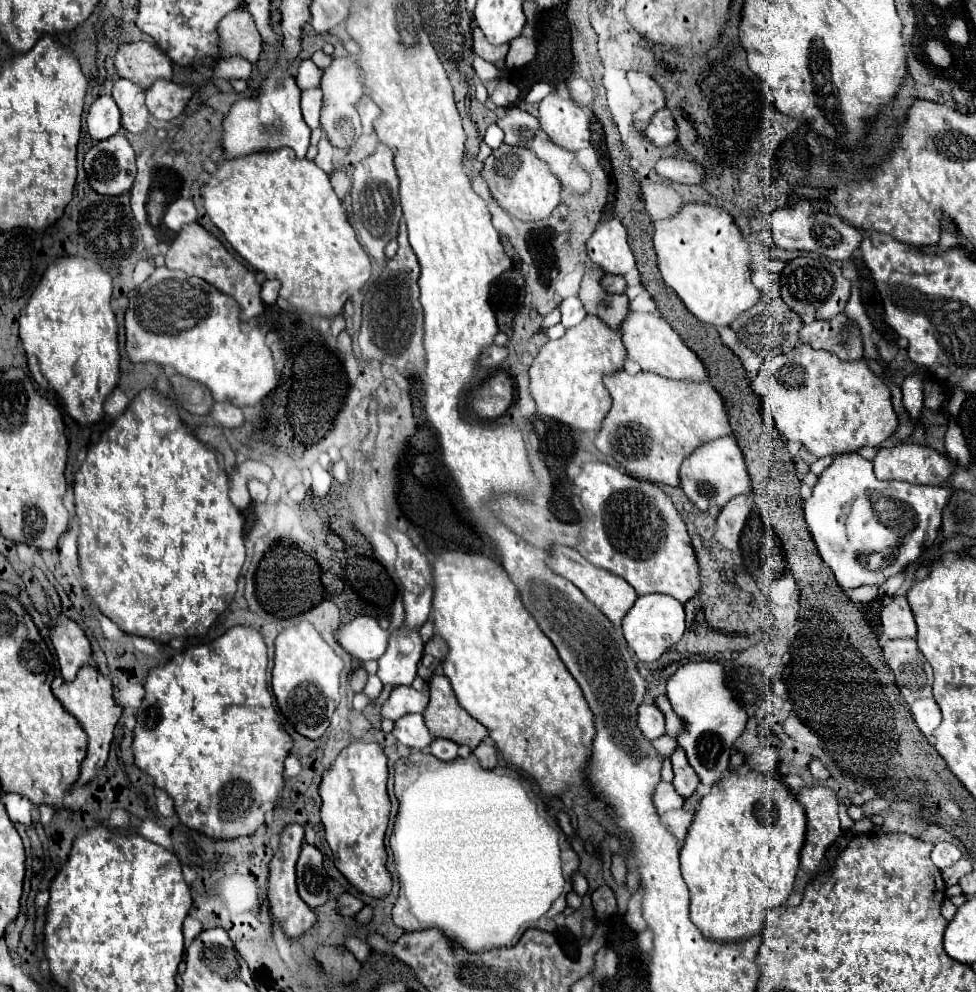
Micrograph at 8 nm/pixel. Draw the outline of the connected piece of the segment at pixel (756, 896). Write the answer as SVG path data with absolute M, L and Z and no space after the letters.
M749 768L723 776L711 792L701 798L699 810L681 848L681 874L691 892L691 920L701 934L715 942L739 942L759 934L767 912L783 906L793 892L803 842L805 810L781 782Z

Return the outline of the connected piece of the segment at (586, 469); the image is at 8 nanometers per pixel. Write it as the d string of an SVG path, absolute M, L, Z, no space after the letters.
M587 462L581 468L579 478L575 484L581 488L581 504L585 508L585 542L577 546L577 552L589 560L593 566L609 570L621 578L625 578L637 592L637 596L645 594L667 594L677 598L681 604L689 602L693 596L699 594L701 580L699 580L699 564L693 552L691 536L687 526L675 508L673 500L655 484L637 480L619 468L613 468L605 462Z

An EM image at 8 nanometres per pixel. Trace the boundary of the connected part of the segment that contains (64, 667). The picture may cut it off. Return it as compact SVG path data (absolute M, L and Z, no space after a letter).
M67 620L65 624L53 624L49 628L59 668L65 680L73 680L83 664L91 662L91 646L85 632L77 622Z

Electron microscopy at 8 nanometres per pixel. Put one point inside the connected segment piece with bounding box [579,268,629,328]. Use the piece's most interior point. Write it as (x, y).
(611, 308)

